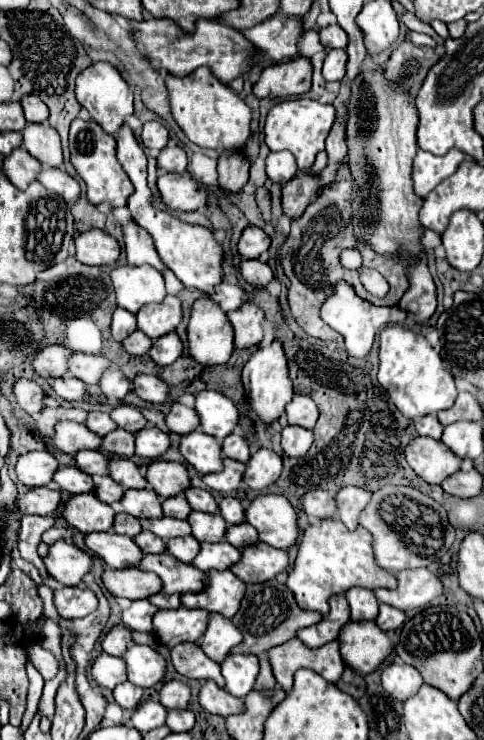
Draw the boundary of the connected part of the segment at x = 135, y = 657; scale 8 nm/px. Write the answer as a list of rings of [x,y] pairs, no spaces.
[[[130,645],[122,659],[128,665],[128,681],[138,687],[152,687],[166,675],[166,659],[148,645]]]

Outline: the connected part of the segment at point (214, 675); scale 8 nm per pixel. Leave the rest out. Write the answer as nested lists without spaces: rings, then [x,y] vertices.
[[[198,643],[176,645],[172,649],[172,663],[174,663],[176,671],[188,679],[198,679],[198,681],[212,679],[220,687],[224,687],[224,677],[220,673],[220,665],[216,661],[208,659],[208,655],[202,653]]]

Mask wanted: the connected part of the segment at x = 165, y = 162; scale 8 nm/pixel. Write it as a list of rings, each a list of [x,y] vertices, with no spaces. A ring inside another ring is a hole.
[[[164,147],[158,155],[158,167],[162,171],[174,171],[174,173],[184,173],[188,165],[188,157],[184,149],[180,147]]]

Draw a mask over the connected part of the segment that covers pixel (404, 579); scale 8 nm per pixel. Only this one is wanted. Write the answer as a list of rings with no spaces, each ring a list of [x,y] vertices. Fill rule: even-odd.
[[[426,567],[404,569],[396,573],[396,579],[398,579],[396,589],[376,589],[374,593],[380,603],[388,603],[402,611],[428,607],[436,597],[444,593],[440,577],[436,577]]]

